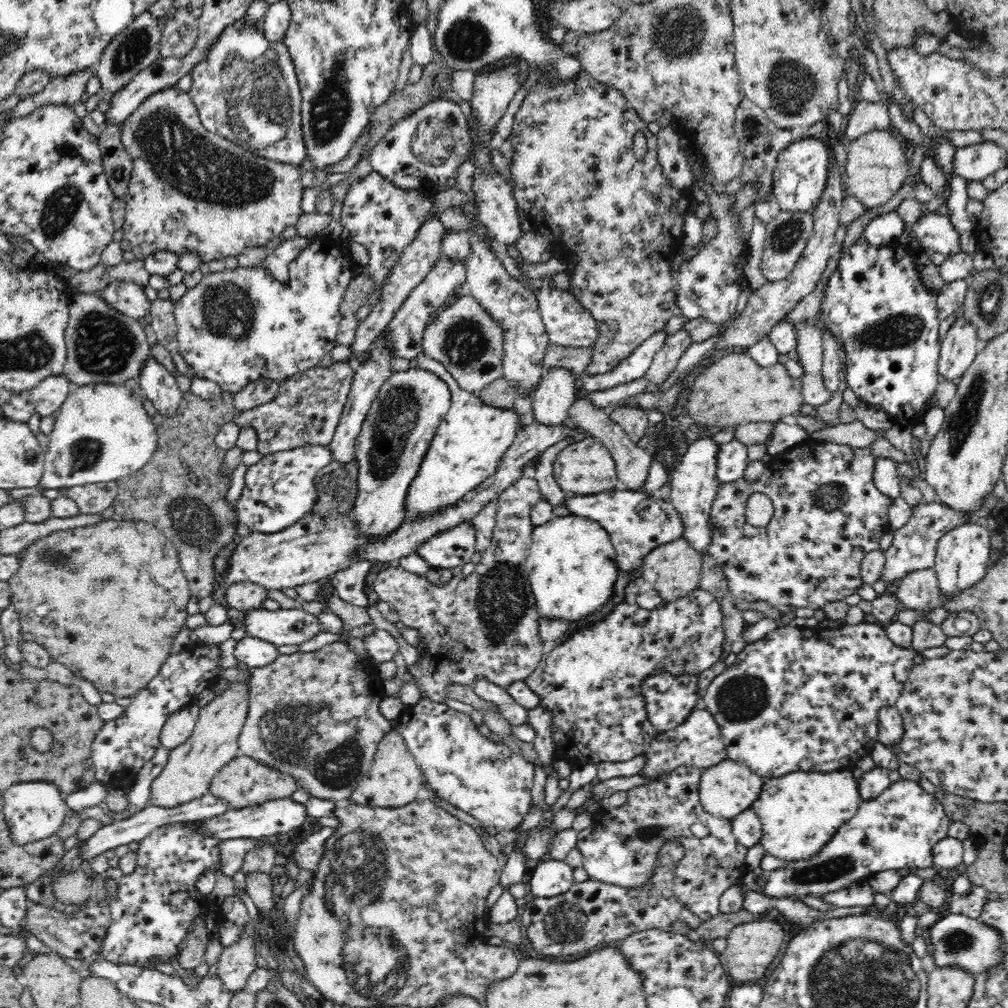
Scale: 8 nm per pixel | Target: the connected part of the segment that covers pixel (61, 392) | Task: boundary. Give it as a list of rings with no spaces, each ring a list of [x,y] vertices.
[[[64,375],[49,376],[29,390],[35,410],[41,417],[56,414],[73,386]]]

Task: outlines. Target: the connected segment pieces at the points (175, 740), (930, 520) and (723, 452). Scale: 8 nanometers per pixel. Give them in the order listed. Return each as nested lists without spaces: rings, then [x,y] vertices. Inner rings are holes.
[[[192,704],[170,714],[168,720],[162,724],[162,730],[158,736],[160,746],[171,751],[180,744],[184,744],[193,733],[200,709],[198,705]]]
[[[941,501],[936,503],[920,503],[909,515],[905,526],[894,531],[894,541],[885,551],[884,571],[878,581],[881,580],[887,585],[899,582],[902,578],[918,572],[918,570],[930,570],[935,566],[937,545],[940,538],[958,525],[966,523],[970,519],[974,523],[984,523],[991,516],[990,510],[980,506],[974,512],[958,512]]]
[[[733,439],[719,446],[718,454],[716,454],[716,479],[718,479],[718,484],[731,483],[736,479],[743,478],[749,462],[746,447],[738,439]]]

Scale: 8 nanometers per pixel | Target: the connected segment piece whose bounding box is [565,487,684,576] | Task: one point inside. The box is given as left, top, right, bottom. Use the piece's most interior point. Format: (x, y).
(637, 522)

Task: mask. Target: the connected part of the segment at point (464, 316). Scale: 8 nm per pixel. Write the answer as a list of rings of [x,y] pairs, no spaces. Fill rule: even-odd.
[[[460,293],[454,297],[454,302],[446,308],[437,309],[429,318],[424,333],[420,336],[422,352],[425,356],[440,362],[450,372],[460,389],[478,394],[488,384],[504,377],[504,327],[496,320],[471,294]]]

